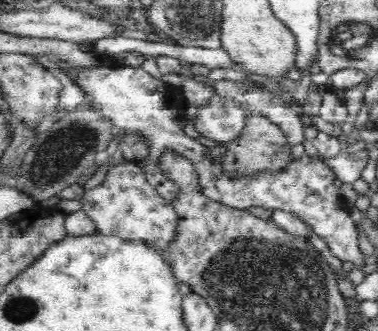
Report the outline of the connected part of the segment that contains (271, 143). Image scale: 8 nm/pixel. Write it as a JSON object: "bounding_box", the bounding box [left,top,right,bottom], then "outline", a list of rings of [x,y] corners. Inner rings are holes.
{"bounding_box":[219,106,293,179],"outline":[[[244,106],[244,126],[242,132],[232,141],[224,144],[226,153],[219,161],[221,177],[225,179],[241,179],[257,175],[277,175],[286,170],[293,162],[291,145],[287,135],[278,124],[271,122],[259,112],[249,111]]]}

